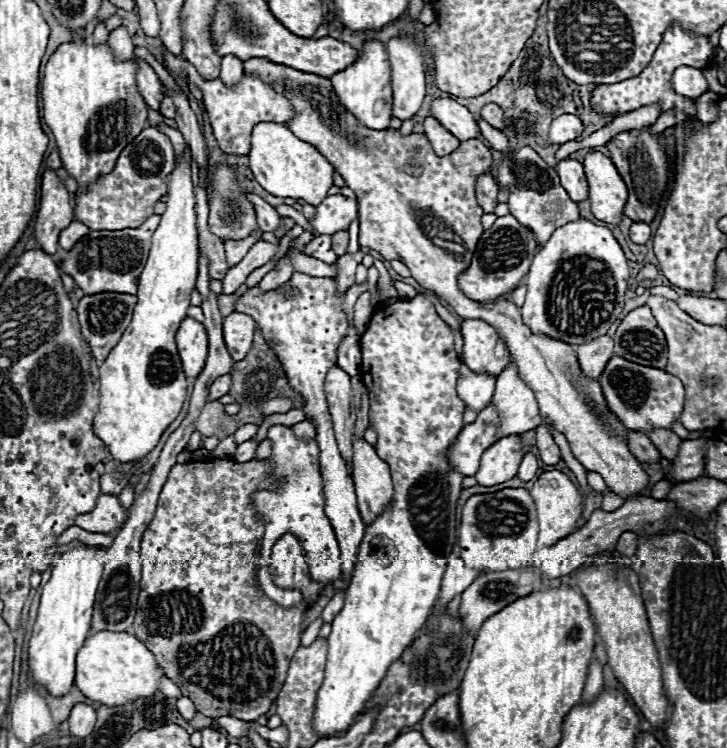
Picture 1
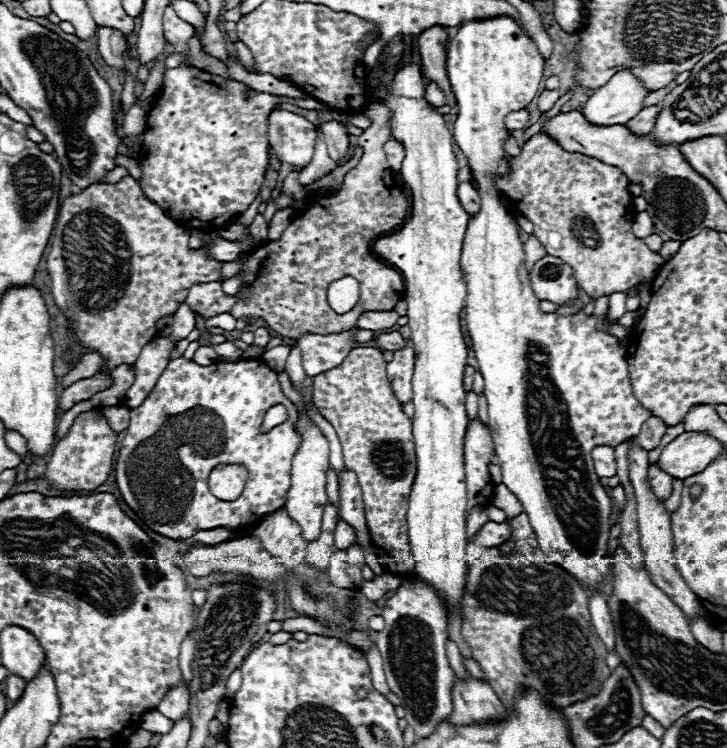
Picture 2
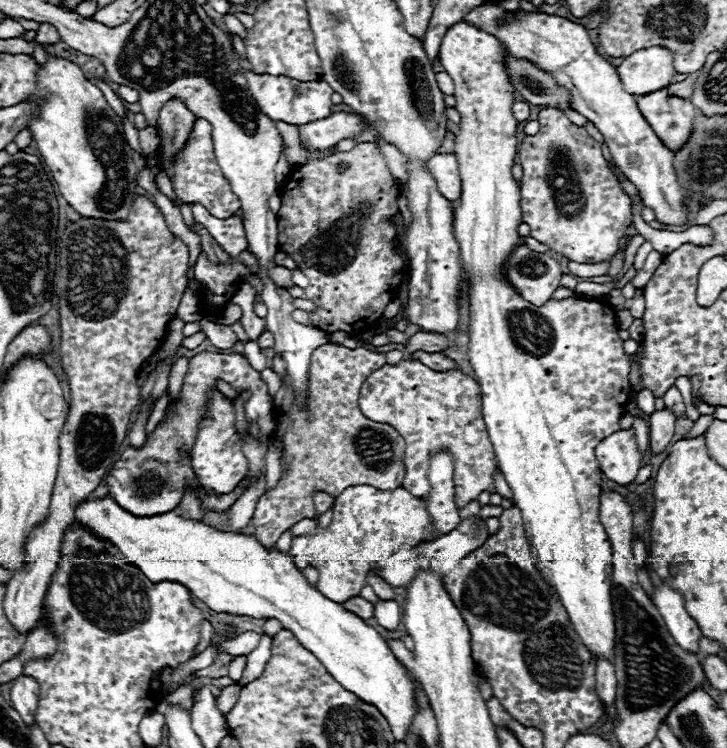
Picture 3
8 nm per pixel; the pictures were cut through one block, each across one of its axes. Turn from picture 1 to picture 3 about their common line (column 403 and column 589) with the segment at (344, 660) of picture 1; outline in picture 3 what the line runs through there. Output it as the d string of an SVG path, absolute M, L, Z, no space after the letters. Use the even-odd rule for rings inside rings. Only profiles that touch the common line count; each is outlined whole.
M456 22L452 28L446 30L442 44L440 44L440 64L444 66L446 74L454 80L456 84L456 110L460 112L462 120L458 124L458 134L454 138L454 154L458 158L460 164L460 178L462 178L462 196L456 202L456 212L454 212L454 238L460 244L460 260L464 264L464 270L470 274L470 324L468 324L468 360L474 368L474 376L482 388L482 418L486 424L486 432L490 436L490 442L494 446L494 454L498 458L498 468L502 472L502 476L506 478L506 482L510 484L512 492L514 492L514 502L522 512L522 520L524 520L524 530L526 536L530 538L530 550L532 550L532 560L536 564L536 568L540 570L540 574L544 576L544 580L548 580L548 584L552 584L554 592L560 596L560 602L564 604L568 618L576 630L576 634L582 638L582 644L588 648L588 652L592 652L592 656L596 658L606 658L606 660L614 660L614 640L616 640L616 618L612 612L612 548L604 526L598 520L598 506L600 506L600 474L598 472L598 462L596 462L596 454L594 448L602 442L602 438L610 436L612 432L616 432L620 428L618 420L626 410L626 402L628 396L632 392L632 386L628 382L628 372L630 372L630 356L624 352L624 340L618 336L618 328L616 328L616 314L614 308L606 302L596 302L596 300L584 300L578 296L572 298L564 298L564 300L554 300L550 298L546 302L546 308L538 308L530 302L526 302L520 294L516 294L516 290L512 286L508 286L502 278L502 262L506 260L506 256L510 254L510 250L520 242L520 236L516 232L518 224L522 222L522 210L520 210L520 188L516 186L510 170L514 166L514 158L516 158L516 128L518 128L518 120L512 114L512 104L514 104L514 88L510 84L508 72L504 68L504 46L498 42L498 38L494 38L492 34L478 30L476 26L470 26L466 22Z

